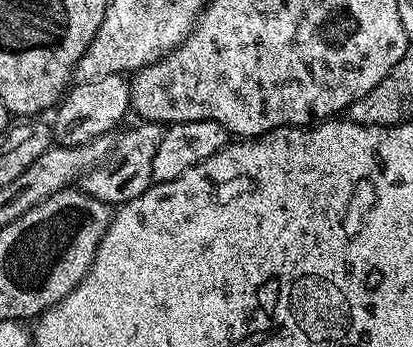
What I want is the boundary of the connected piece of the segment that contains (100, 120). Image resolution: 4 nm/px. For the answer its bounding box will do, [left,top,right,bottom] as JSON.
[52,74,130,146]

